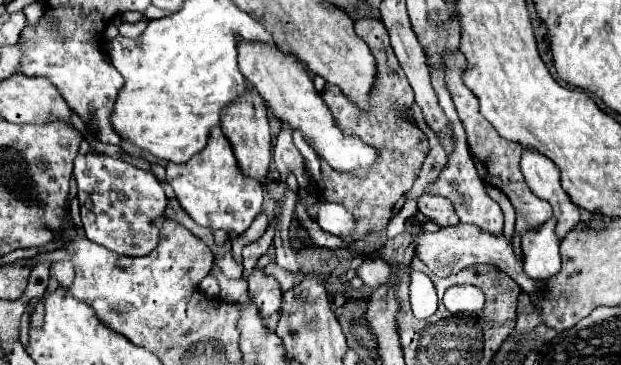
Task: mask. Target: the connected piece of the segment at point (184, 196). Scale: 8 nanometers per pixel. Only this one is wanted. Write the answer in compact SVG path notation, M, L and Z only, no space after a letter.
M220 128L210 132L208 146L192 156L186 164L168 164L166 180L176 192L176 200L190 214L190 218L212 230L234 230L238 234L246 232L252 220L262 212L262 186L256 180L248 180L232 154L232 146Z

